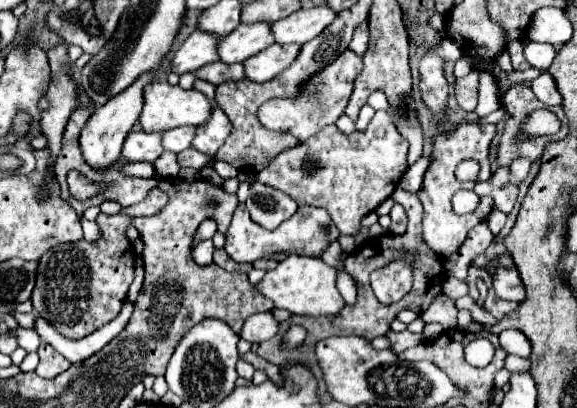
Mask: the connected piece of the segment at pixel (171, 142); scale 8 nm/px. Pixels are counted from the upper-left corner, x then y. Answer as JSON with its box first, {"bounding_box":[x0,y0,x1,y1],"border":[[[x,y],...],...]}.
{"bounding_box":[162,126,194,154],"border":[[[180,126],[180,128],[174,128],[174,130],[162,132],[162,146],[164,146],[164,150],[178,154],[178,152],[190,148],[192,136],[194,136],[194,128]]]}

